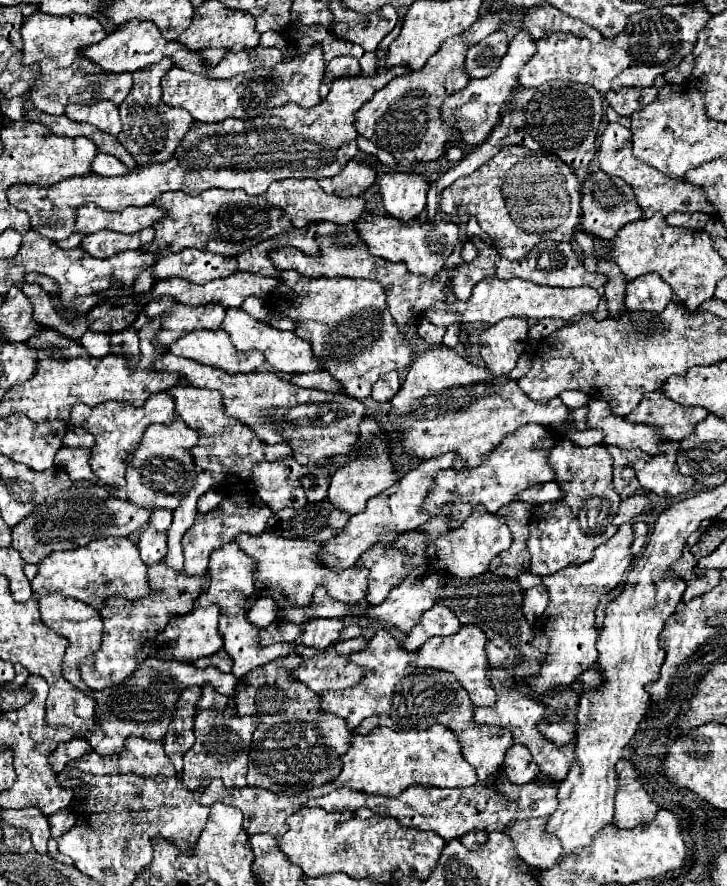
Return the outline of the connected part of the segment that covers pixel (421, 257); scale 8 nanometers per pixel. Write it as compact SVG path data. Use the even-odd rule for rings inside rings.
M365 213L357 221L357 229L361 231L361 237L365 239L371 255L383 257L391 263L403 261L411 273L423 275L429 279L441 273L447 255L459 243L459 227L449 221L433 221L433 223L421 221L421 223L417 223L417 221L399 221L393 217ZM431 239L433 239L433 243L431 243Z

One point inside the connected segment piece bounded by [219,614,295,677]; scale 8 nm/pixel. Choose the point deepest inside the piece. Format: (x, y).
(242, 638)

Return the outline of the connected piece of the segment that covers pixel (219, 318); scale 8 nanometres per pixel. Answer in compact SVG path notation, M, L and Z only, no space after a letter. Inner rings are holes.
M207 303L197 307L185 307L177 305L173 311L165 313L161 331L155 335L155 345L171 345L185 333L197 331L197 329L219 329L225 317L225 307L221 303Z

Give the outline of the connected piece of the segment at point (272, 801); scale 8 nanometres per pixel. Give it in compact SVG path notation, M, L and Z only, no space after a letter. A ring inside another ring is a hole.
M213 781L203 793L201 793L201 803L203 805L213 805L215 801L221 801L225 805L233 805L233 807L239 807L245 815L245 831L249 835L253 833L267 833L267 835L273 835L273 837L281 837L285 835L287 831L287 823L285 819L297 811L301 805L303 805L303 795L283 795L283 793L269 793L265 789L259 789L259 787L243 787L243 789L227 789L221 781Z

